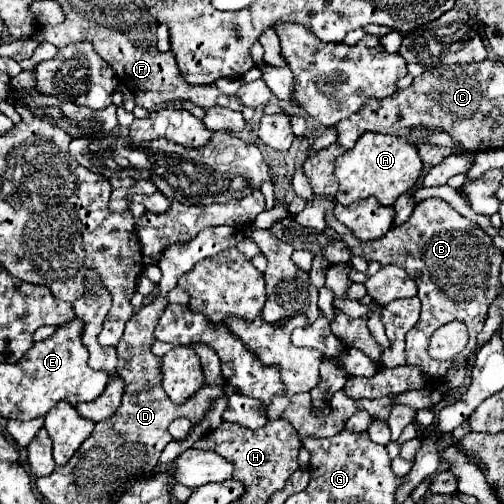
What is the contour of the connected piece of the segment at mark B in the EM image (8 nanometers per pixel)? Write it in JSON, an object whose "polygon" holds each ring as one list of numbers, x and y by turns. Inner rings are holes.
{"polygon":[[426,198,416,204,412,216,392,228,386,236,372,242,362,242,352,236,333,215,333,209,326,212,326,224,333,228,348,244,348,248,354,254,360,254,368,262,378,262,382,266,394,264,404,268,410,278,418,286,418,298,422,302,422,314,416,326,406,334,406,364,420,368,424,374,422,378,430,384,436,384,438,380,444,380,448,370,452,368,450,362,436,362,428,358,428,338,430,334,452,322,460,320,468,326,470,342,464,348,462,354,454,362,464,364,472,356,472,350,478,346,478,334,484,326,488,306,492,300,502,292,502,284,498,280,500,264,502,264,502,252,492,246,492,238,482,232,478,226,468,224,464,216,460,216,448,202,442,198],[474,344,474,346,472,346]]}

